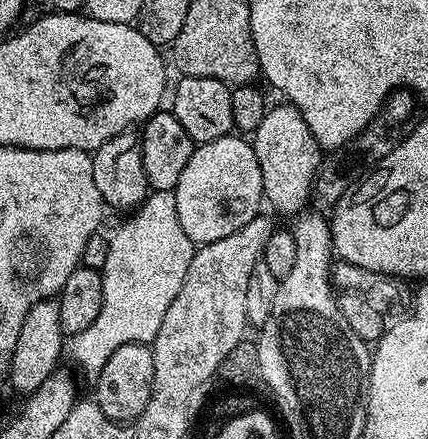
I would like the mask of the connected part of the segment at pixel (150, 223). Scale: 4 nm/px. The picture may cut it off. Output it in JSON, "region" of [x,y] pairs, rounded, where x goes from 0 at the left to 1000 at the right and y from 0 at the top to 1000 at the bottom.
{"region":[[[353,433],[304,494],[287,517],[271,519],[266,535],[255,538],[252,590],[236,613],[243,686],[234,695],[234,722],[224,722],[224,731],[215,731],[215,740],[206,740],[196,759],[171,765],[159,781],[159,809],[210,859],[229,856],[243,841],[243,822],[252,822],[252,813],[262,813],[262,804],[271,804],[280,786],[357,784],[374,749],[374,731],[383,731],[383,713],[393,713],[393,695],[402,695],[411,667],[421,667],[421,649],[430,649],[439,604],[449,604],[458,569],[458,556],[439,540],[439,531],[430,531],[430,513],[421,513],[404,435]]]}

